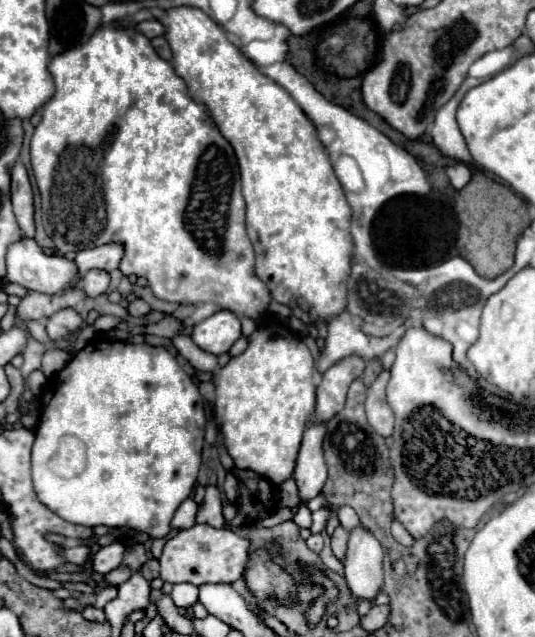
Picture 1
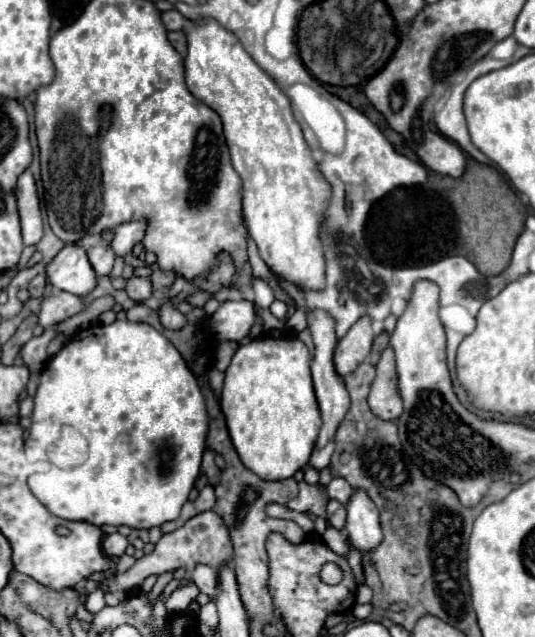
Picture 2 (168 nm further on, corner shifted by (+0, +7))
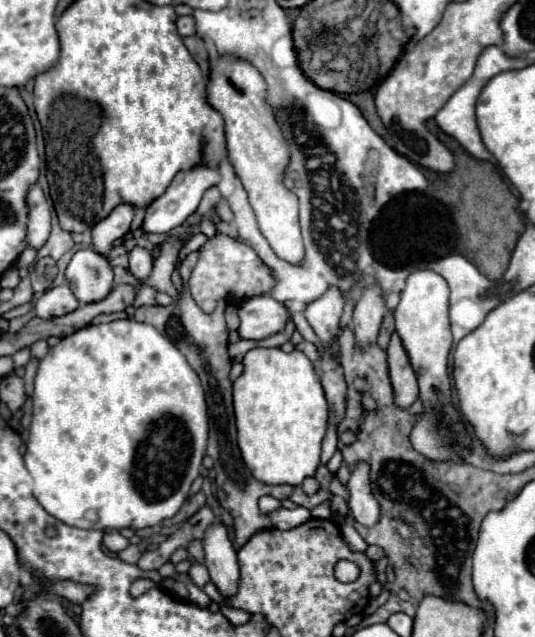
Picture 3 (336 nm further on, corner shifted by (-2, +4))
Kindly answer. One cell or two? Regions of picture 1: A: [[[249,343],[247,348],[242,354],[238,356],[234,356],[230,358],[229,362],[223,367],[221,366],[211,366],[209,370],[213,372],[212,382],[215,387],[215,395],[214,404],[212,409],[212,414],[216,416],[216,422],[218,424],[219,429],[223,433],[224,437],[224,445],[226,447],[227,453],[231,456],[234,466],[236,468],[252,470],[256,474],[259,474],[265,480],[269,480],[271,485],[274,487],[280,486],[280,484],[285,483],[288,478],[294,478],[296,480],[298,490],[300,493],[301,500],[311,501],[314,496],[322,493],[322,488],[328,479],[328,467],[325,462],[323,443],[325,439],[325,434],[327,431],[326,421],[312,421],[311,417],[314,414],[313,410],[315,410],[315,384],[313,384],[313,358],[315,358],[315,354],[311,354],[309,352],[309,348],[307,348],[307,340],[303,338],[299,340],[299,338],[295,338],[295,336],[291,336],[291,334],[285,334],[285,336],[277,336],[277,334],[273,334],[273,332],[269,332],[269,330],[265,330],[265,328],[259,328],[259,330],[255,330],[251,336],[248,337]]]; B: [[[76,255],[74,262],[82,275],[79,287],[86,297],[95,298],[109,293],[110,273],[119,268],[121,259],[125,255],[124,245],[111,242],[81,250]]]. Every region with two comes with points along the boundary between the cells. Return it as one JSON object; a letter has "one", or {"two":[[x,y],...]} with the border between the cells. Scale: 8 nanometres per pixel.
{"A":{"two":[[311,420],[305,426],[292,476]]},"B":{"two":[[109,273],[105,269],[93,268],[88,269],[82,275]]}}

